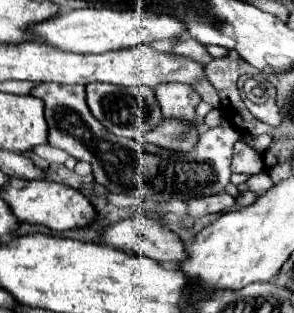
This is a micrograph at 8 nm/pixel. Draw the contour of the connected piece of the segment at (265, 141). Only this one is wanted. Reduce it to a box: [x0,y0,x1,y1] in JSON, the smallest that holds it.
[241,134,272,151]

